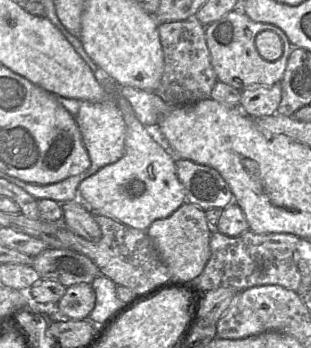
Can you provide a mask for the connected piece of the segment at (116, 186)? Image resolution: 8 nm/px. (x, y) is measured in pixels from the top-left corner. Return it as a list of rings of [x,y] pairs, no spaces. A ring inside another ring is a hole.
[[[101,68],[94,73],[96,79],[114,97],[126,125],[124,155],[117,162],[102,167],[94,175],[84,179],[79,185],[79,200],[91,210],[93,215],[101,214],[135,229],[146,231],[156,220],[165,219],[186,202],[186,192],[176,173],[176,157],[153,137],[153,132],[143,125],[135,115],[129,101],[123,97],[118,84]]]

